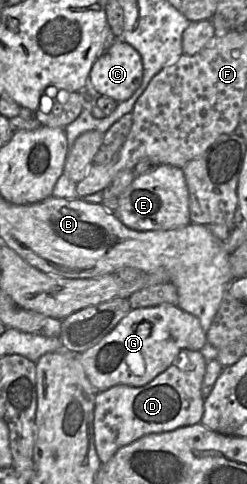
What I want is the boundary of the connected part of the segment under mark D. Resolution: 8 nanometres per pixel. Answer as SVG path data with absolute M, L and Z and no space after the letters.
M182 349L172 364L146 385L115 385L97 392L93 430L101 463L108 462L118 449L147 434L200 423L204 412L202 382L206 366L207 361L199 350Z

